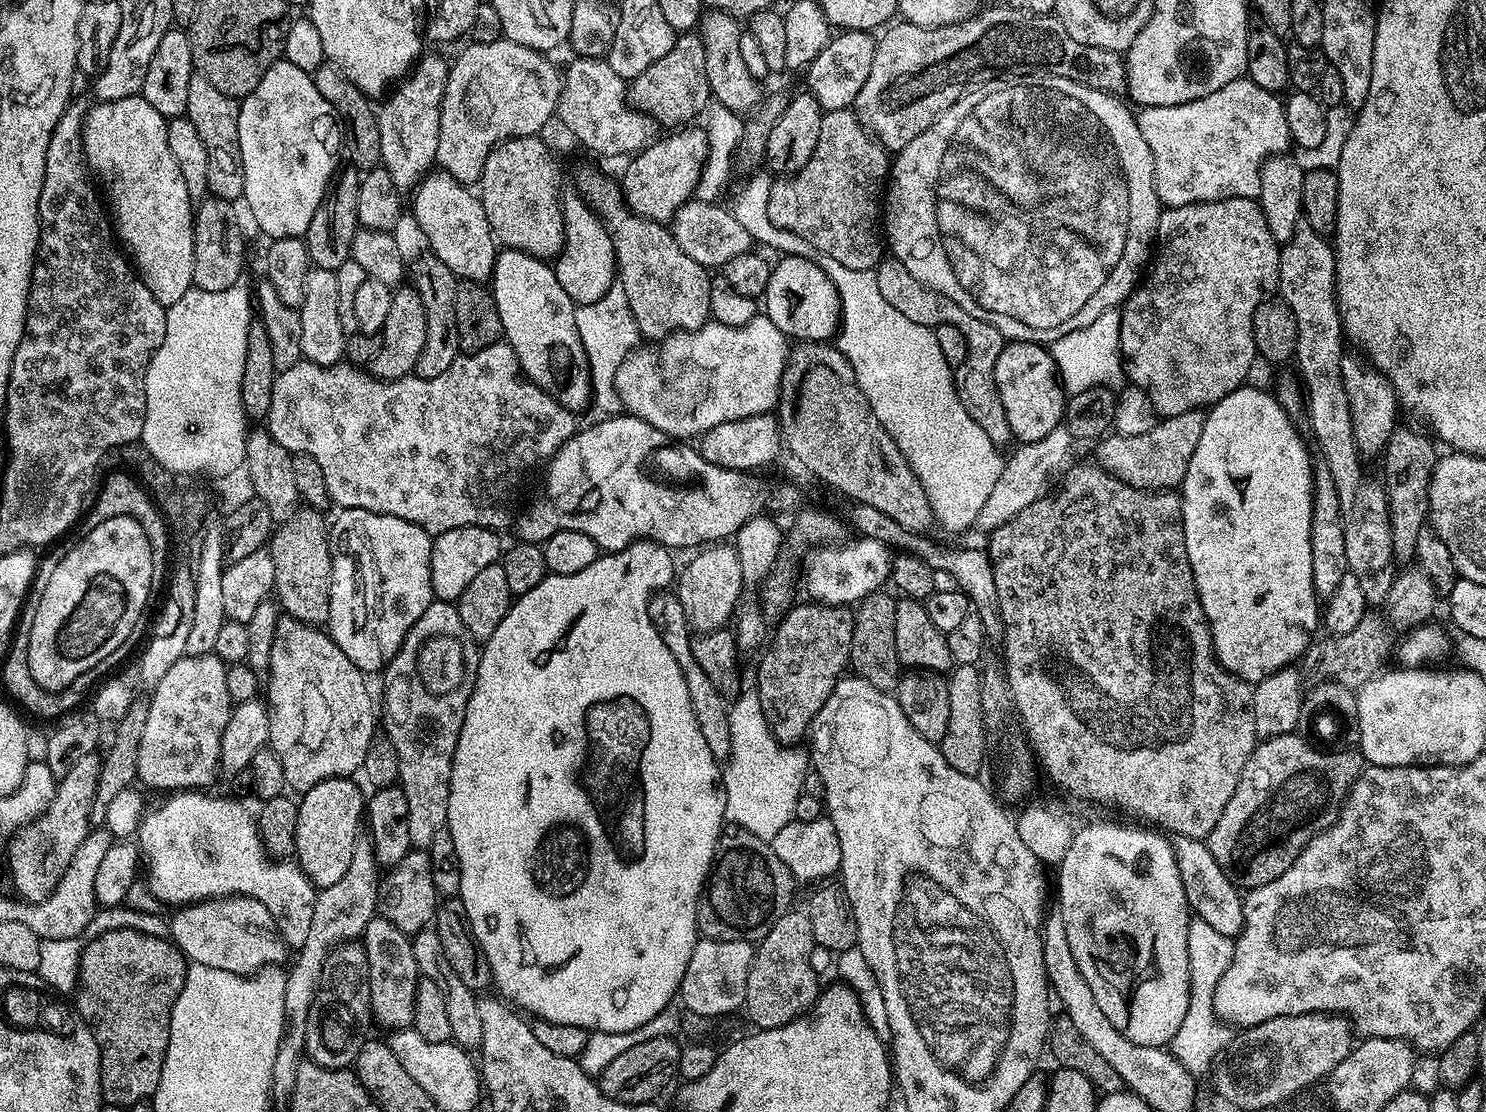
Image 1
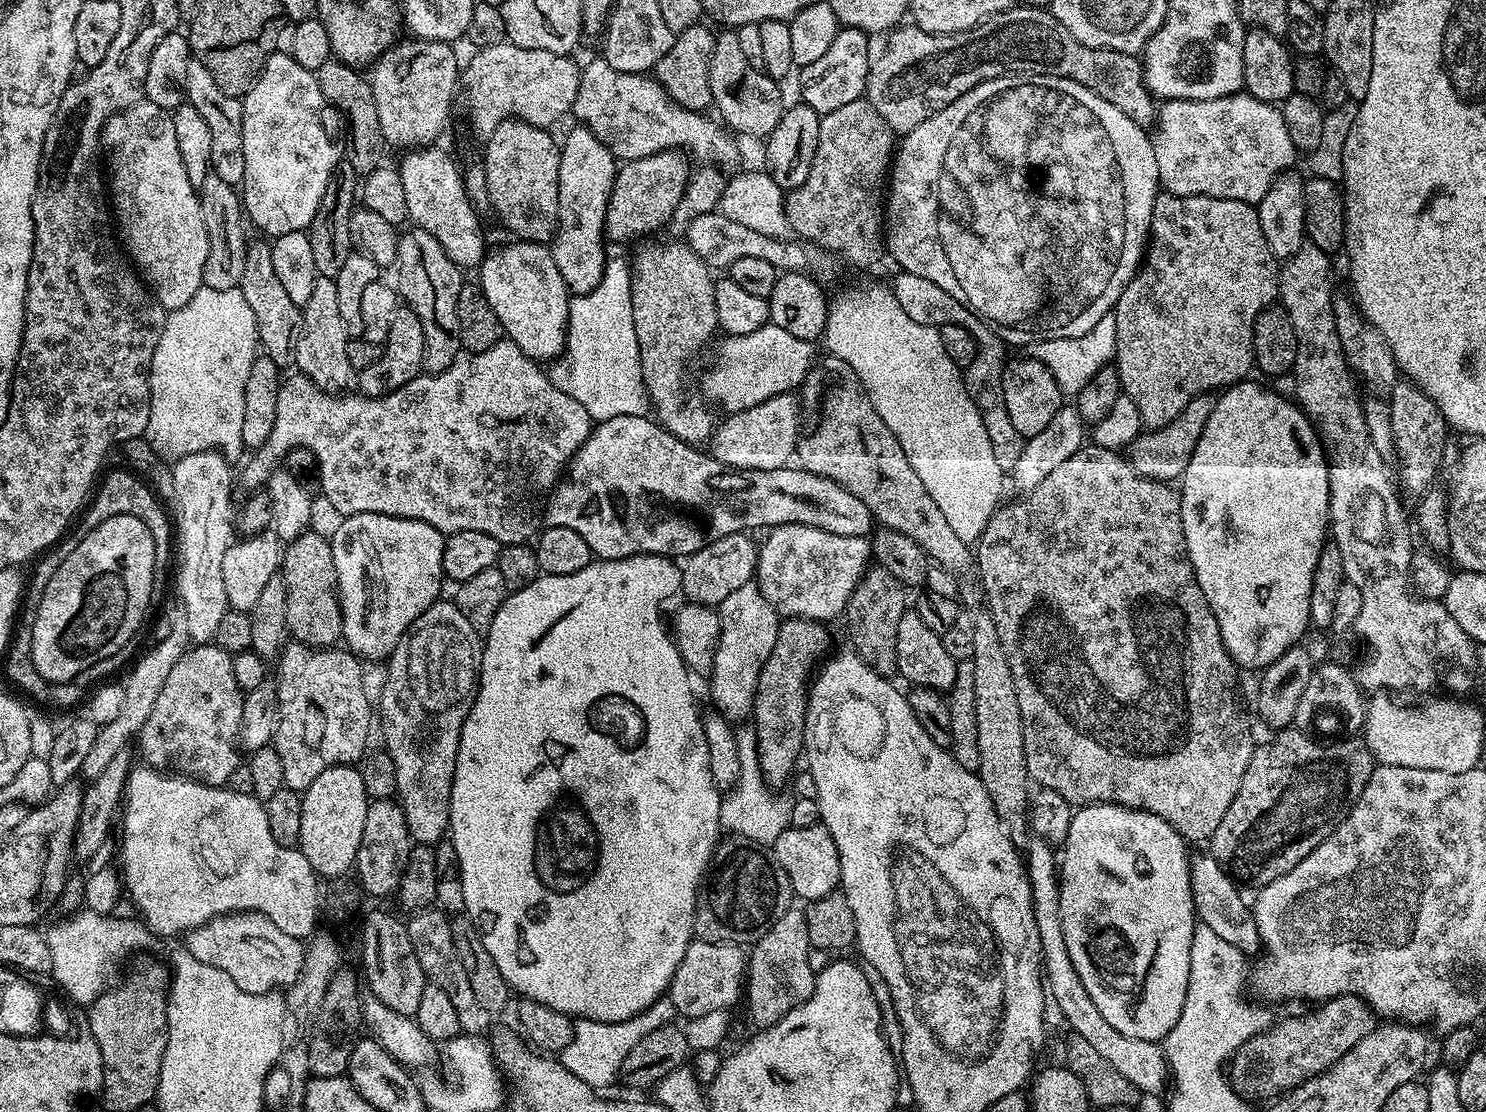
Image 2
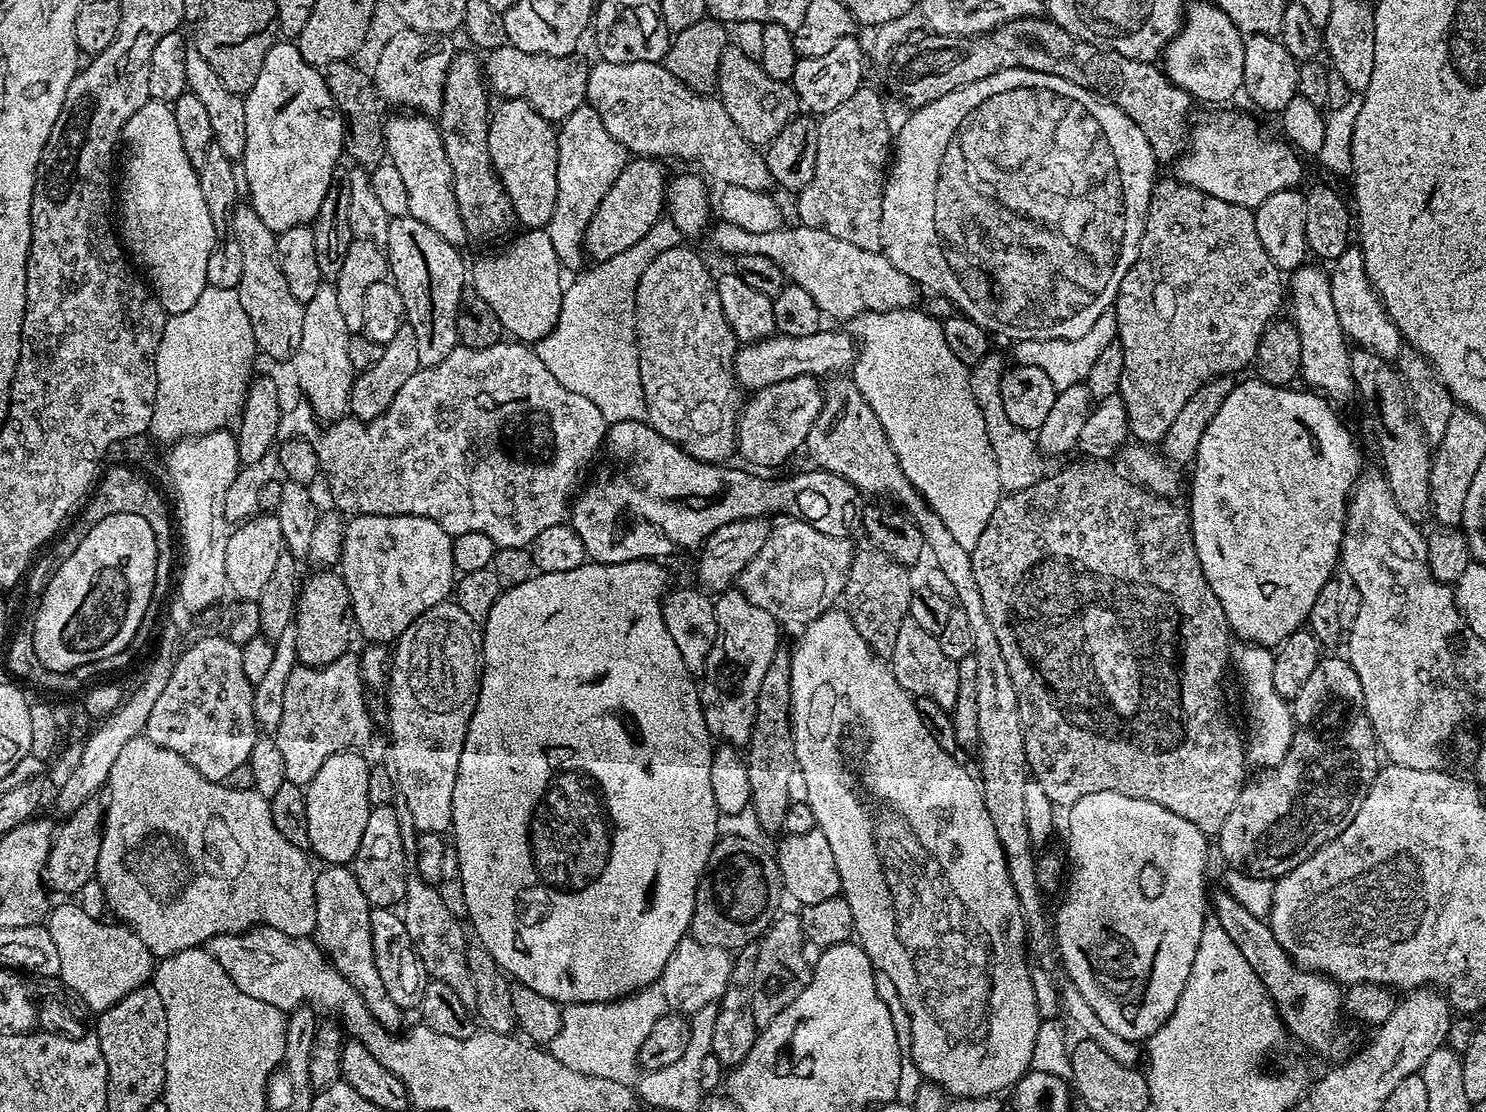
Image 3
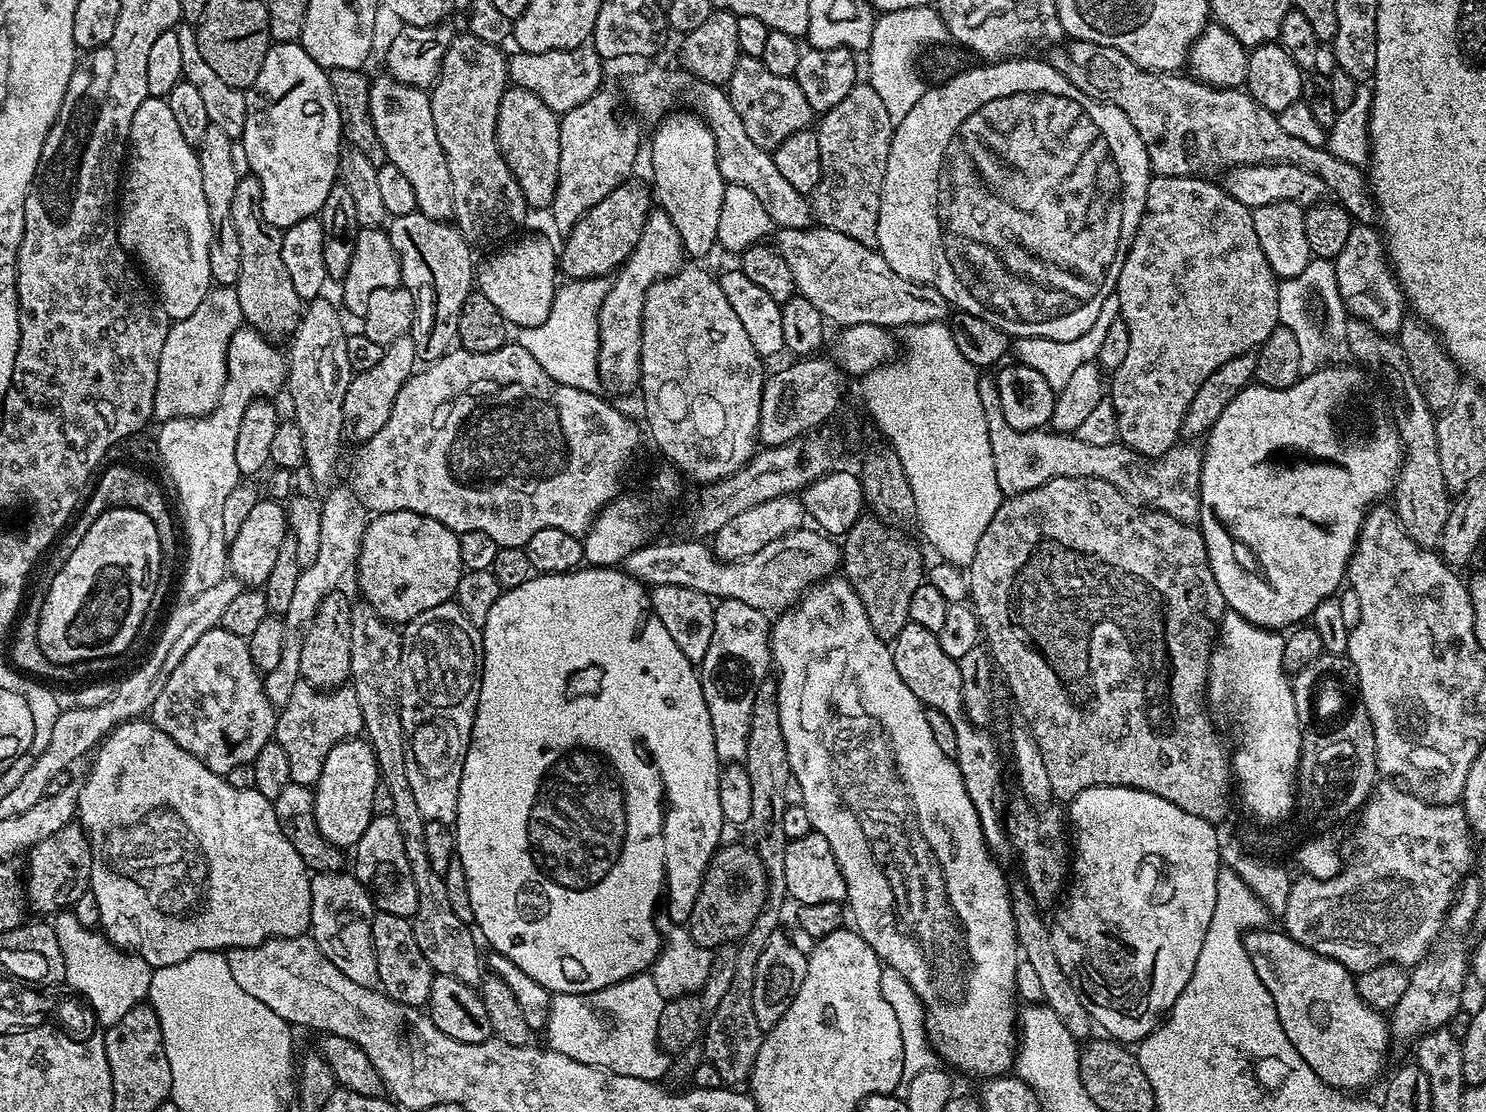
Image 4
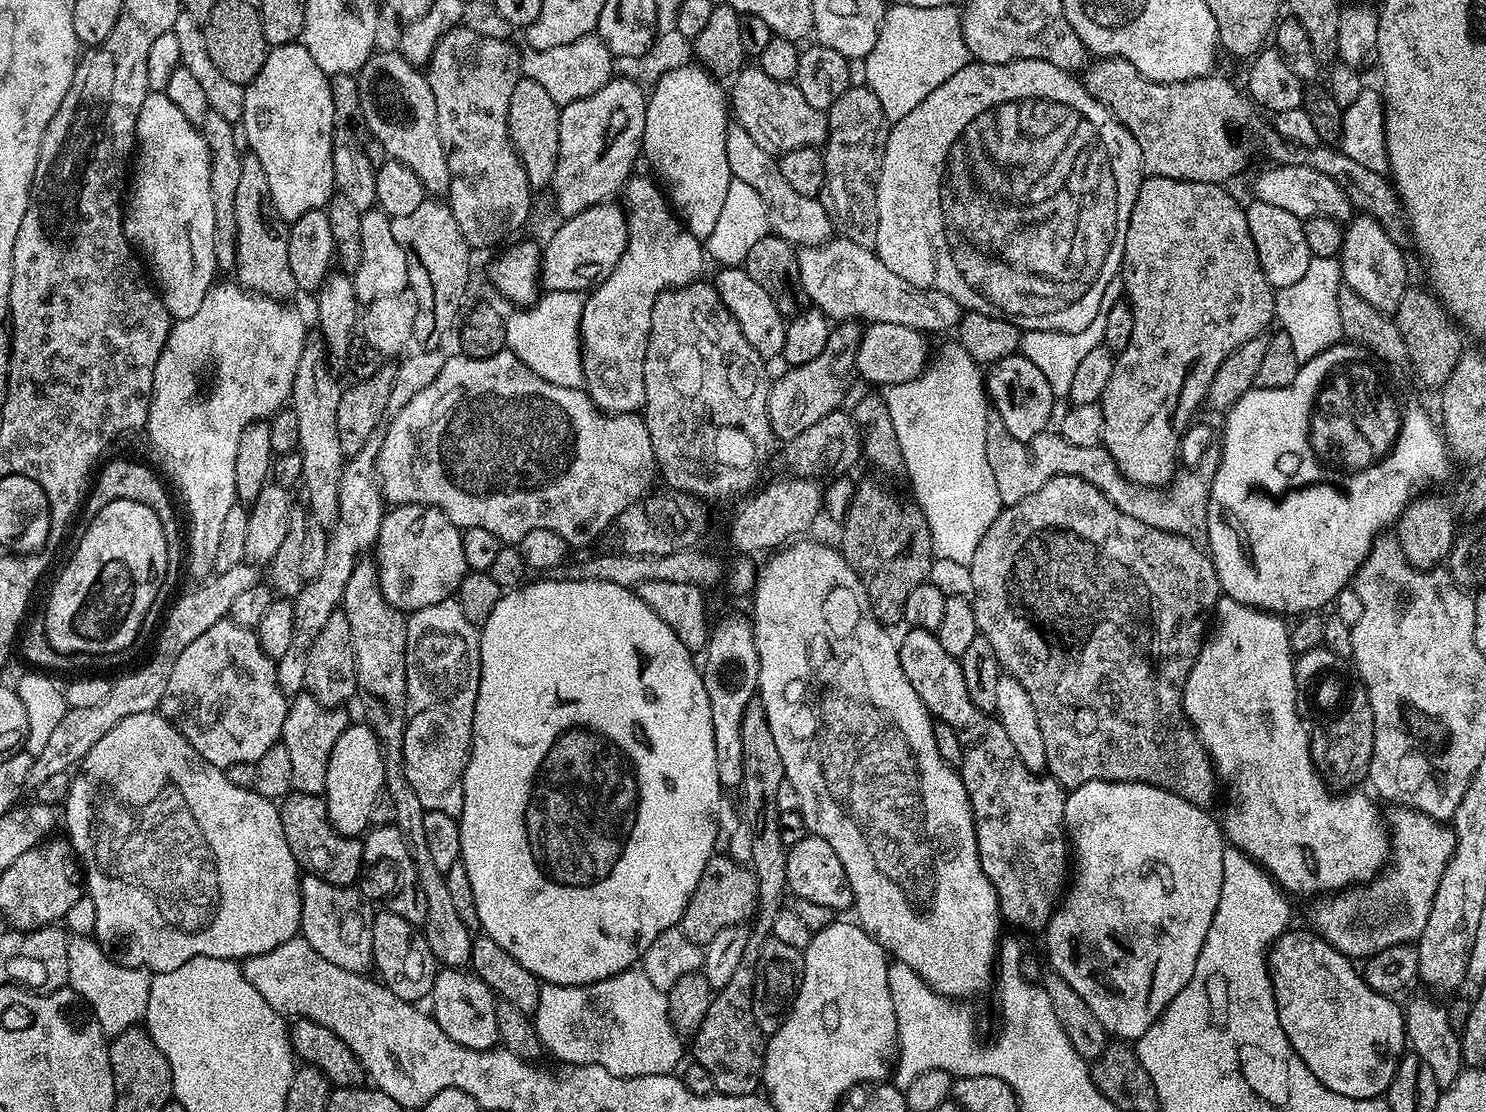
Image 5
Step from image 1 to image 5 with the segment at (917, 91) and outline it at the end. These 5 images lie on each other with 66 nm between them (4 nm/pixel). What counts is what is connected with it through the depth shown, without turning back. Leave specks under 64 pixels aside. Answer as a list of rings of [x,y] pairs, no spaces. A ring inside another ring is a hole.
[[[1106,56],[1093,59],[1083,69],[1082,83],[1099,104],[1105,104],[1130,130],[1140,147],[1140,162],[1148,176],[1223,185],[1228,182],[1224,180],[1238,175],[1247,166],[1252,151],[1268,152],[1272,159],[1269,161],[1277,165],[1306,165],[1334,179],[1355,211],[1378,221],[1395,245],[1403,249],[1409,245],[1407,219],[1399,207],[1395,188],[1385,175],[1369,170],[1331,145],[1310,148],[1288,143],[1269,125],[1267,128],[1256,120],[1258,109],[1241,89],[1239,92],[1226,77],[1216,75],[1159,84],[1134,70],[1130,62]]]

